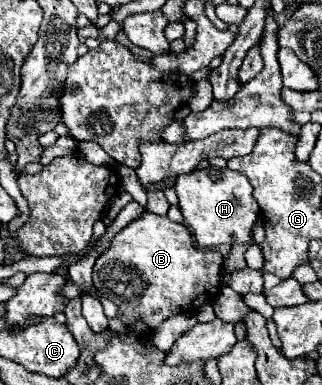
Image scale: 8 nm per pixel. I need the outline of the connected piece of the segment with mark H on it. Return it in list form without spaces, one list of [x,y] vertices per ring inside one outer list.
[[[209,166],[203,170],[193,170],[185,176],[177,176],[173,188],[179,196],[181,216],[193,230],[193,238],[199,248],[249,240],[249,228],[259,216],[259,206],[253,198],[249,180],[241,172]]]

